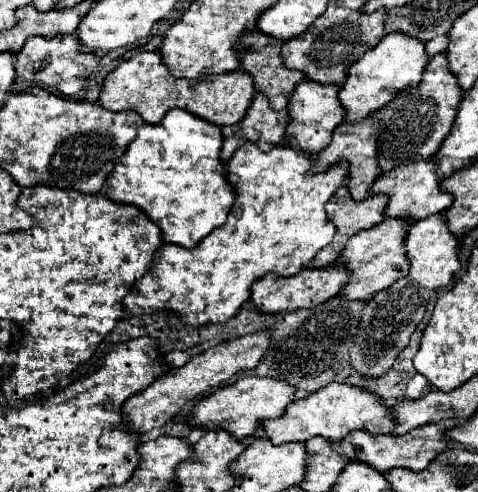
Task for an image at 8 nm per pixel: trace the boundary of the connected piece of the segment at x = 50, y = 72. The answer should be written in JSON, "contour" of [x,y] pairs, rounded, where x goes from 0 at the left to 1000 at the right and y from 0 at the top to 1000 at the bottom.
{"contour":[[[157,69],[140,73],[111,73],[111,77],[90,77],[90,73],[69,73],[56,81],[52,98],[44,110],[36,106],[36,154],[48,154],[61,167],[86,167],[94,175],[119,179],[136,195],[157,195],[169,183],[169,159],[182,159],[199,146],[207,130],[207,114],[195,106],[174,106],[169,85]]]}

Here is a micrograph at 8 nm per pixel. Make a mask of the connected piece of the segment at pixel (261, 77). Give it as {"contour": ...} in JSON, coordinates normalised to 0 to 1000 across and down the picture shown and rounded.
{"contour":[[[529,61],[529,65],[513,65],[513,73],[504,73],[504,81],[496,85],[496,98],[517,98],[517,110],[508,114],[504,122],[504,138],[513,146],[521,146],[529,154],[529,167],[533,167],[533,183],[550,187],[567,215],[575,224],[596,224],[605,215],[605,203],[609,203],[609,191],[617,183],[617,175],[626,167],[634,167],[642,154],[626,142],[609,142],[592,130],[592,114],[588,114],[588,81],[579,81],[575,73],[559,73],[559,69],[546,69],[542,61]]]}

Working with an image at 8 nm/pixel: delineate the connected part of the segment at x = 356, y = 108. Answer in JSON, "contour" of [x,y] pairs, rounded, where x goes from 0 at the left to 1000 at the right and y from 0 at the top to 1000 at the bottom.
{"contour":[[[818,65],[797,77],[797,85],[772,102],[751,130],[738,130],[730,138],[730,154],[722,175],[713,175],[709,203],[726,224],[726,248],[747,248],[789,224],[797,224],[805,211],[814,211],[831,187],[872,175],[885,159],[885,146],[897,130],[897,114],[889,106],[889,85],[872,81],[868,73],[843,69],[843,65]]]}

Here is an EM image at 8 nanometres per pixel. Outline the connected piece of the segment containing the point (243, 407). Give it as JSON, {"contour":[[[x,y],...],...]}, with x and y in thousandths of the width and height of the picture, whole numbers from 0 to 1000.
{"contour":[[[567,764],[500,768],[496,776],[454,793],[441,805],[412,817],[400,858],[408,866],[425,866],[433,874],[475,870],[475,878],[487,878],[487,886],[508,894],[517,886],[529,886],[554,854],[588,850],[596,841],[600,825],[621,813],[617,797],[621,797],[621,789],[613,789],[613,780],[605,780],[600,772],[584,772],[584,768],[567,768]]]}

